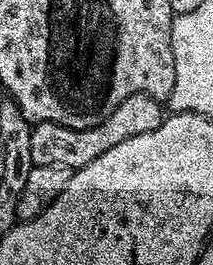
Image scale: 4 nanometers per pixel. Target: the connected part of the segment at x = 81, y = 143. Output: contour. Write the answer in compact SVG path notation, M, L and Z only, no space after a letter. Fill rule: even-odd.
M146 92L132 94L132 98L124 98L112 114L104 118L96 126L88 130L72 130L68 126L60 126L56 122L40 122L31 127L32 134L32 162L34 166L68 166L69 168L83 168L88 166L104 150L112 150L120 142L128 138L136 138L136 134L149 134L150 131L156 130L164 118L163 101L152 98Z

